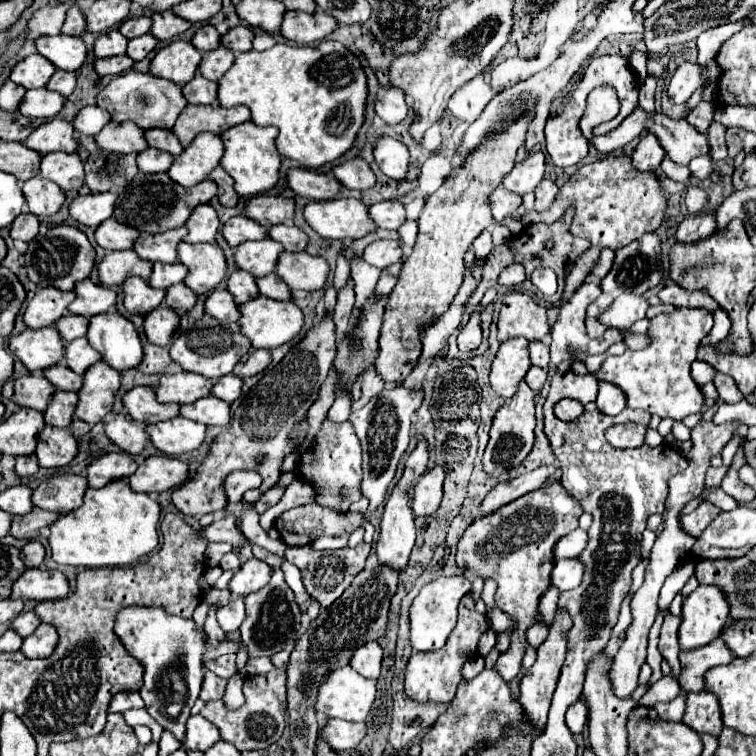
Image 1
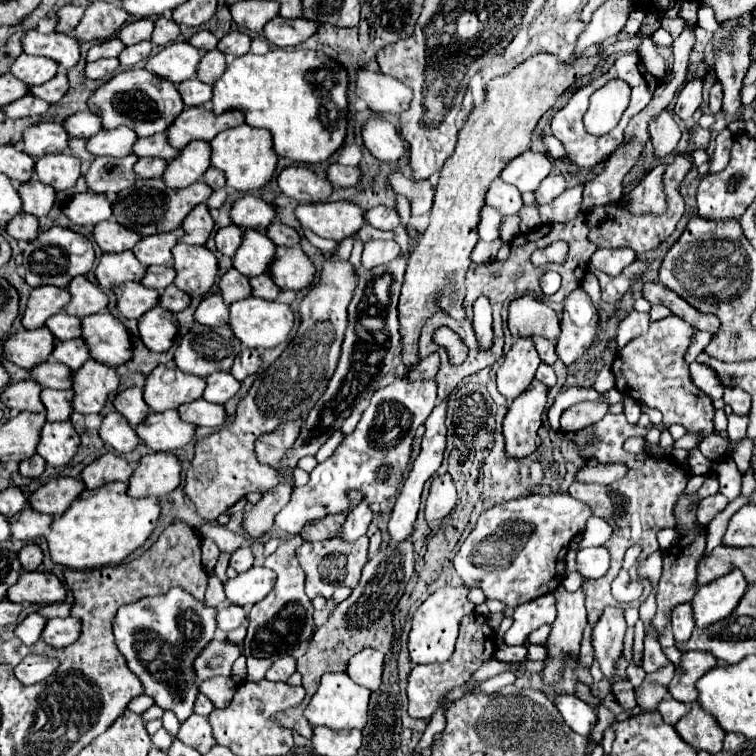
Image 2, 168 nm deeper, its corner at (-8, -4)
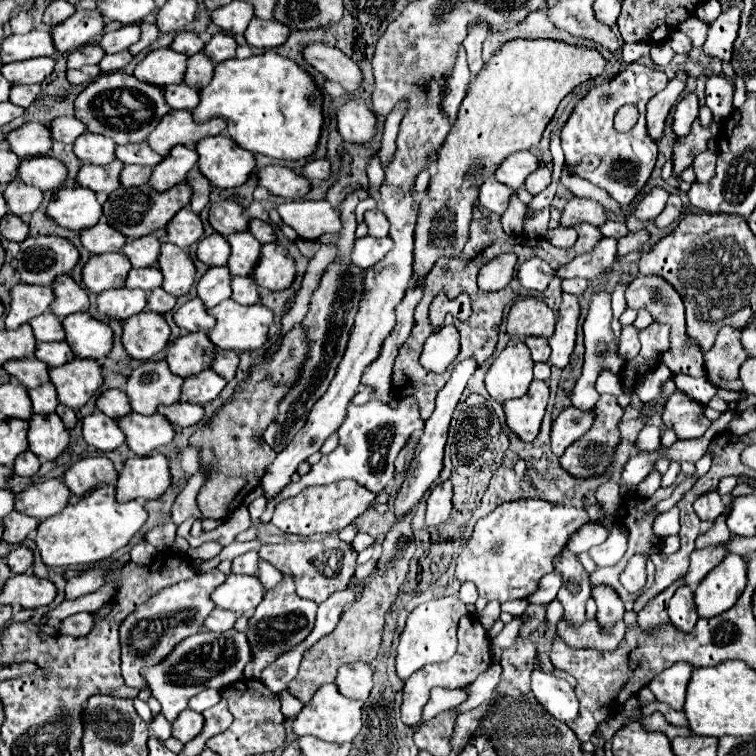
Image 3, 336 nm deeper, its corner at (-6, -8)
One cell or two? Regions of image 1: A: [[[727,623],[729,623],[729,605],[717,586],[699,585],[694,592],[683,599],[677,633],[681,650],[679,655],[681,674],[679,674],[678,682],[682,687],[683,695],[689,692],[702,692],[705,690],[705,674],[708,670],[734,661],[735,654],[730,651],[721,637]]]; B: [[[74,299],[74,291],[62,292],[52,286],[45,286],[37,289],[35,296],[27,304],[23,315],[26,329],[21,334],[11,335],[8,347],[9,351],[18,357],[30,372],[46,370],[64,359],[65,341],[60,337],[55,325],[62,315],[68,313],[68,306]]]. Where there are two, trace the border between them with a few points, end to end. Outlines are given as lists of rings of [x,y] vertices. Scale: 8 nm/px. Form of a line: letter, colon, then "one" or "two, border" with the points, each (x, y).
A: two, border (720, 637), (718, 636), (708, 644), (695, 649), (681, 651)
B: two, border (54, 326), (48, 325), (37, 329), (26, 327)

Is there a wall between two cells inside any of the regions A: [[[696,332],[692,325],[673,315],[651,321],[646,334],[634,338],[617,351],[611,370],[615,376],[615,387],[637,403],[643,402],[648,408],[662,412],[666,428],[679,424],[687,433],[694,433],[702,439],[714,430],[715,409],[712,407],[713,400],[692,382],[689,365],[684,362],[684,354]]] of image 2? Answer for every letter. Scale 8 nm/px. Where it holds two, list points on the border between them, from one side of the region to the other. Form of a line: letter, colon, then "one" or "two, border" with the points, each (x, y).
A: one

